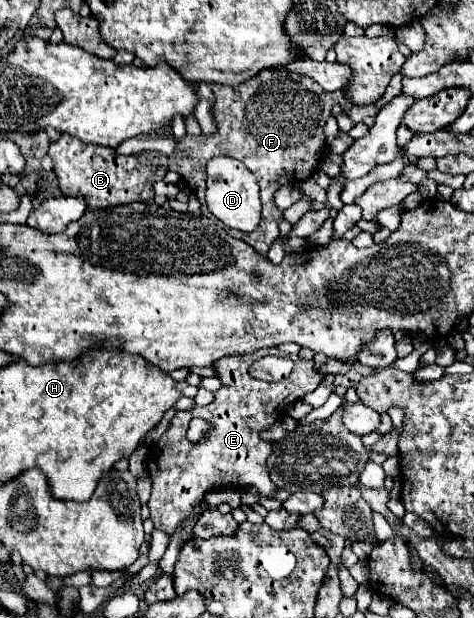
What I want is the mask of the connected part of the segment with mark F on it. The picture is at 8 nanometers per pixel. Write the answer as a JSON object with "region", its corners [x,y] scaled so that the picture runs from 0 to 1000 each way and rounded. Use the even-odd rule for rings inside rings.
{"region":[[[555,112],[555,118],[542,118],[500,141],[454,134],[445,144],[454,150],[445,189],[458,212],[449,218],[395,215],[382,228],[369,225],[369,244],[357,251],[357,277],[382,283],[428,332],[437,261],[454,251],[479,251],[513,261],[517,270],[542,286],[555,328],[546,367],[534,374],[534,380],[513,380],[513,390],[525,393],[546,413],[563,413],[572,393],[589,383],[589,358],[597,354],[597,345],[576,332],[576,312],[593,299],[635,296],[660,283],[686,244],[681,202],[698,186],[698,173],[715,167],[724,180],[736,180],[741,167],[728,160],[724,147],[694,150],[656,128],[589,112]]]}

